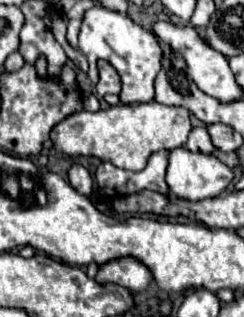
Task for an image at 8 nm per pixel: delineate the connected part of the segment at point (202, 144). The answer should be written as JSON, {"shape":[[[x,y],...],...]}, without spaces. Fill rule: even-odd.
{"shape":[[[195,127],[195,129],[191,129],[185,147],[187,147],[189,151],[195,151],[195,153],[213,153],[213,149],[215,149],[215,147],[211,145],[211,139],[209,139],[209,133],[207,133],[205,127]]]}

